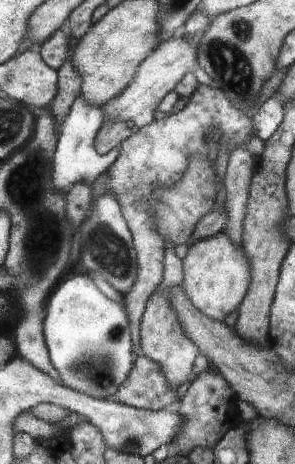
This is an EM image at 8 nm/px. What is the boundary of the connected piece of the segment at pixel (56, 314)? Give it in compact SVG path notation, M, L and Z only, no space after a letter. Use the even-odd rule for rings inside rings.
M90 274L62 281L48 298L45 339L50 362L64 385L92 398L108 399L129 380L135 364L130 331L123 304L102 294Z

